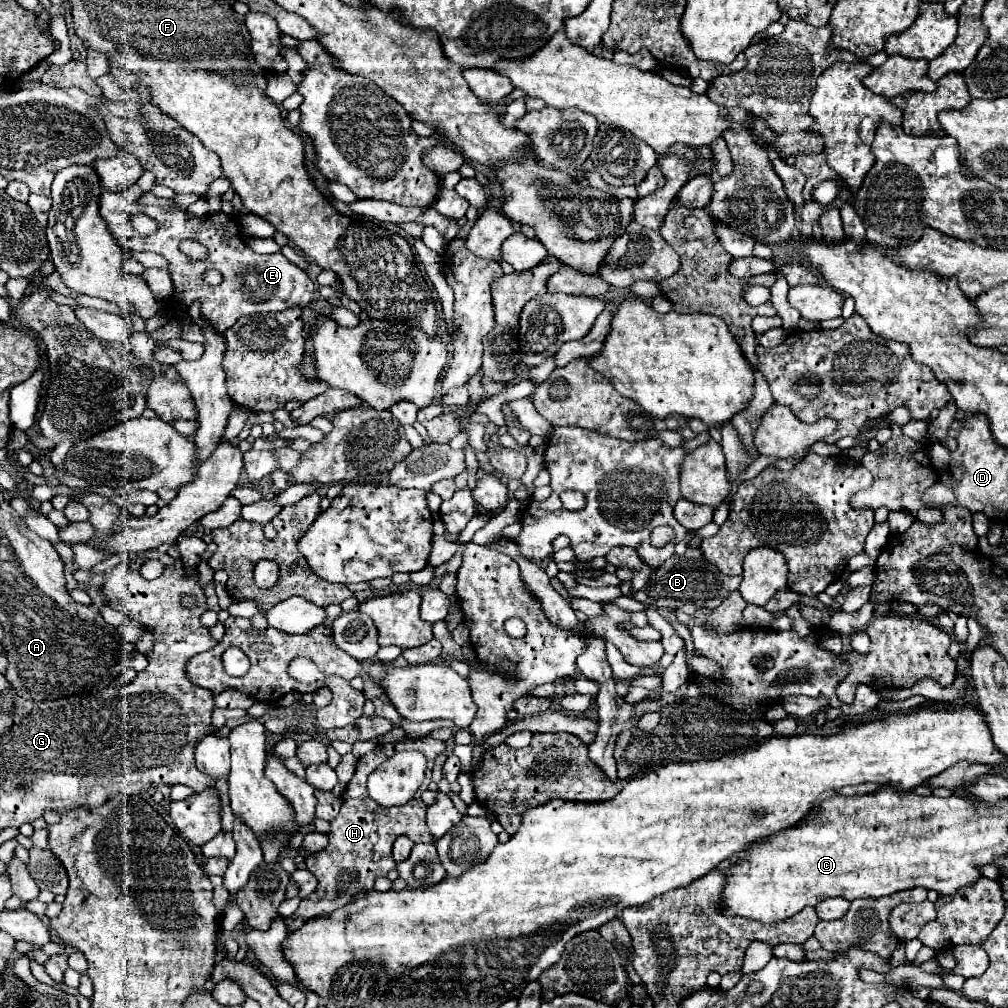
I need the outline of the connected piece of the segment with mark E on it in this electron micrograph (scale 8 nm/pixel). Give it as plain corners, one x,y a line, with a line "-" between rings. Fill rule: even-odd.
131,185
125,191
111,193
103,191
99,199
99,215
107,223
109,231
117,237
119,245
123,245
125,251
153,251
163,255
169,261
169,275
175,283
173,301
169,303
171,313
185,313
189,305
199,299
201,301
201,315
213,323
217,331
227,331
239,317
251,315
251,313
277,313
285,311
289,307
307,307
315,295
315,283
309,279
309,275
293,265
281,252
260,255
253,253
241,239
239,227
235,219
227,217
225,213
209,215
209,217
193,217
189,219
187,213
179,209
179,205
173,207
139,207
137,201
143,197
143,191
139,185
-
133,213
147,213
149,217
155,217
159,221
159,231
143,237
139,235
131,225
-
195,239
209,249
209,257
205,261
191,261
179,251
181,241
-
207,269
217,269
223,275
223,283
219,287
205,285
201,279

